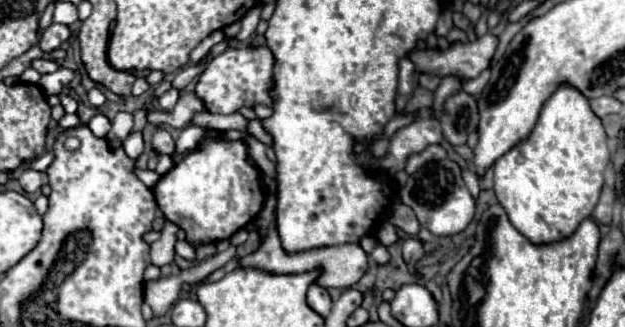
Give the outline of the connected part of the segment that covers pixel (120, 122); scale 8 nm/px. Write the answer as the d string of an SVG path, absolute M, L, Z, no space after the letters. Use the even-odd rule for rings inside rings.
M119 112L113 120L109 134L107 134L107 142L111 144L111 148L121 148L125 138L131 134L131 128L133 128L133 114Z

